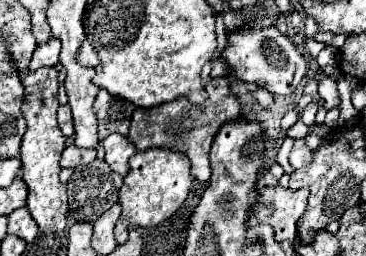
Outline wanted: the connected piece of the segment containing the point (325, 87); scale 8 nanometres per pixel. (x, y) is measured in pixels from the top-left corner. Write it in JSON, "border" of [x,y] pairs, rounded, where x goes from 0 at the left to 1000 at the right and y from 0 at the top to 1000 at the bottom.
{"border":[[[863,285],[863,301],[874,309],[874,340],[869,340],[869,379],[880,395],[880,418],[891,434],[913,426],[929,410],[929,371],[923,371],[923,348],[918,348],[918,316],[902,309],[902,301],[885,301],[874,285]]]}

